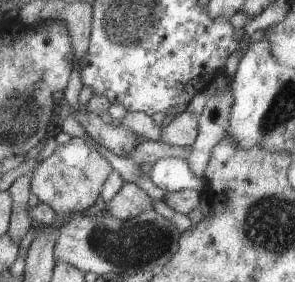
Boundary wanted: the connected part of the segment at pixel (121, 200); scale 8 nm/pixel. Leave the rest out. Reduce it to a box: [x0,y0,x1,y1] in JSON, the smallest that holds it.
[106,183,153,221]

